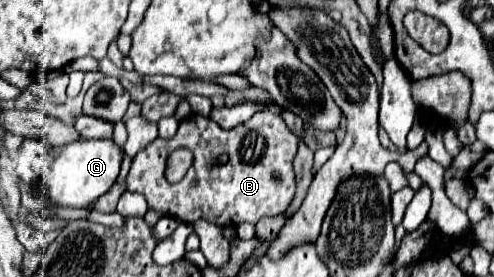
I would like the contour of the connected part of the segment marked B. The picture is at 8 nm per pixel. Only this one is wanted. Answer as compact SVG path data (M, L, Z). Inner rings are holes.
M257 112L247 122L243 122L237 128L231 128L231 130L219 128L211 118L191 114L179 122L179 130L171 140L157 138L151 144L147 144L133 158L133 164L131 164L131 170L127 176L127 184L129 184L131 192L139 192L147 198L149 208L159 210L159 212L173 216L187 224L193 224L201 218L207 222L213 222L217 226L237 226L241 222L257 224L263 216L279 216L289 208L289 204L295 196L293 158L297 154L297 148L299 148L299 138L287 128L283 118L279 118L273 112ZM177 148L189 148L195 158L193 158L193 166L185 174L185 178L177 184L169 184L165 180L163 172L165 172L167 156ZM221 154L225 154L229 158L229 162L223 166L215 166L215 158Z

